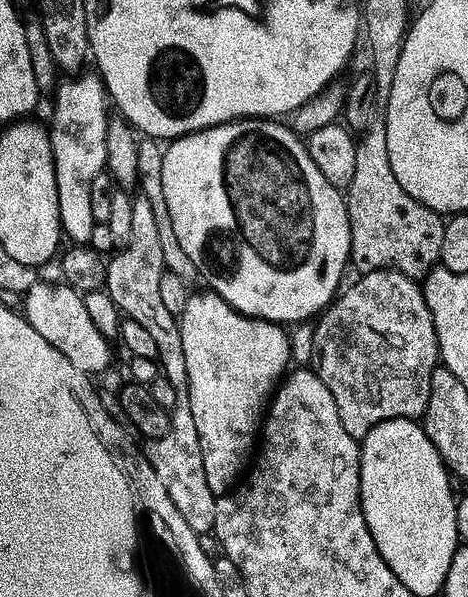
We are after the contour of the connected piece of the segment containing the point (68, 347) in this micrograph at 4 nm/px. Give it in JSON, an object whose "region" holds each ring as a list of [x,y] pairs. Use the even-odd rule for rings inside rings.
{"region":[[[65,283],[33,284],[23,298],[22,313],[28,318],[30,327],[34,327],[34,331],[38,331],[42,339],[46,339],[49,349],[62,351],[62,355],[70,359],[77,374],[97,375],[96,373],[107,371],[108,364],[112,361],[112,349],[108,346],[103,331],[96,326],[96,321],[84,301],[87,300]]]}

